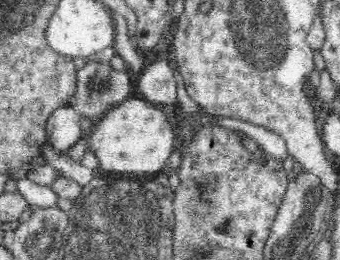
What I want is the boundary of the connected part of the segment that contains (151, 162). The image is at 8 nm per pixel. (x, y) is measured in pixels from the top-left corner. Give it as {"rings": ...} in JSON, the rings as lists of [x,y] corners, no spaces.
{"rings":[[[142,97],[125,99],[97,120],[88,140],[90,151],[98,158],[99,174],[108,172],[161,173],[174,153],[178,141],[172,129],[173,121],[162,107]]]}

